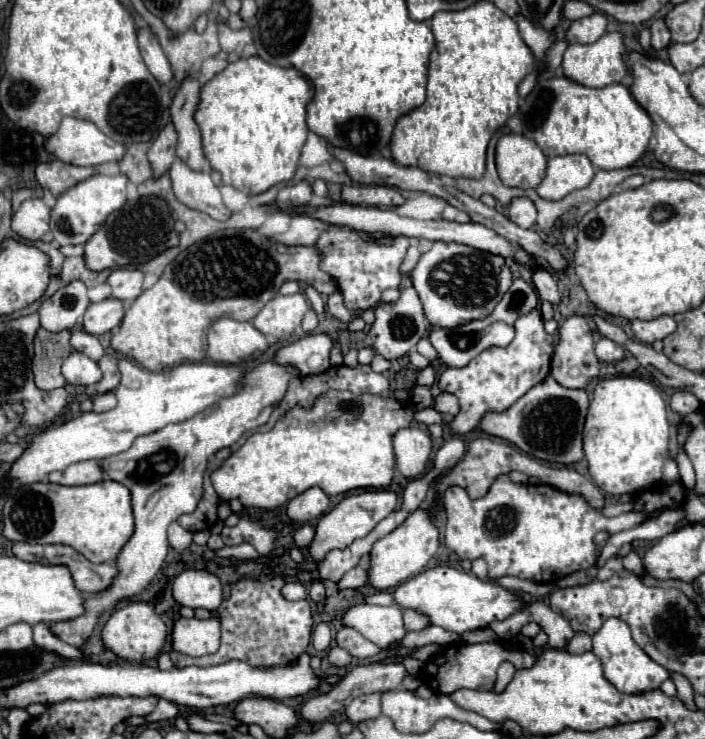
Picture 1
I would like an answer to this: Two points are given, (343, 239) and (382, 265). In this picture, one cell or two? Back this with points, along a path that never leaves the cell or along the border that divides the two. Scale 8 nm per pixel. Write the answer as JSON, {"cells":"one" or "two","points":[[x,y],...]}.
{"cells":"one","points":[[364,247]]}

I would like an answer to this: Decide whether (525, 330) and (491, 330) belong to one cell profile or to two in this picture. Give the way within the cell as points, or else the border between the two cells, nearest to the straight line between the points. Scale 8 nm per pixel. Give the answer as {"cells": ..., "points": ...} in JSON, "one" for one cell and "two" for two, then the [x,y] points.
{"cells":"two","points":[[469,363],[488,348],[508,346],[515,336],[514,322],[520,316],[526,315],[528,312],[538,308]]}

